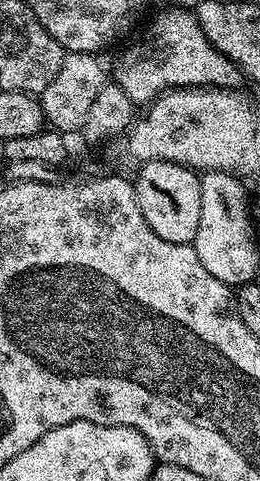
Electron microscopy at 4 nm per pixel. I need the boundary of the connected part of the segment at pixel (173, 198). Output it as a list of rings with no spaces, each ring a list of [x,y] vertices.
[[[146,161],[134,176],[136,202],[150,227],[170,243],[191,245],[198,235],[198,218],[202,216],[202,191],[197,170],[169,161]]]

